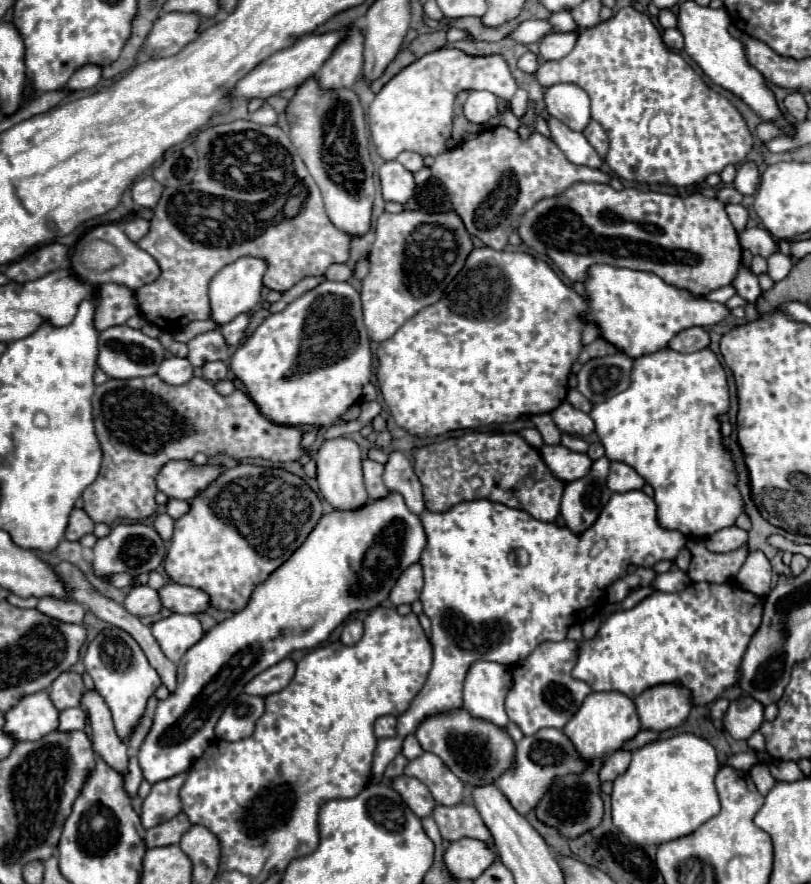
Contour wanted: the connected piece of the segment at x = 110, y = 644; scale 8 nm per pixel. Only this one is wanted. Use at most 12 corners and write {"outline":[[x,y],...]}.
{"outline":[[117,627],[83,663],[127,743],[161,685],[141,647]]}

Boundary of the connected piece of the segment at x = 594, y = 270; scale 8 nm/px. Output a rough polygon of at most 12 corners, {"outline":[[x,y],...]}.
{"outline":[[589,269],[585,317],[633,359],[681,329],[715,325],[697,301],[657,275]]}

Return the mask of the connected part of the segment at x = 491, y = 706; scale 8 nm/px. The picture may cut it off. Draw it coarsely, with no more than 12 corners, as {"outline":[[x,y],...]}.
{"outline":[[475,661],[463,683],[463,707],[505,727],[513,685],[507,665]]}

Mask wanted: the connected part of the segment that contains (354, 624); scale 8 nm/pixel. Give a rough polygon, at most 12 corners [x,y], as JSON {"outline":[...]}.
{"outline":[[351,619],[343,625],[341,643],[357,645],[363,635],[363,623]]}

